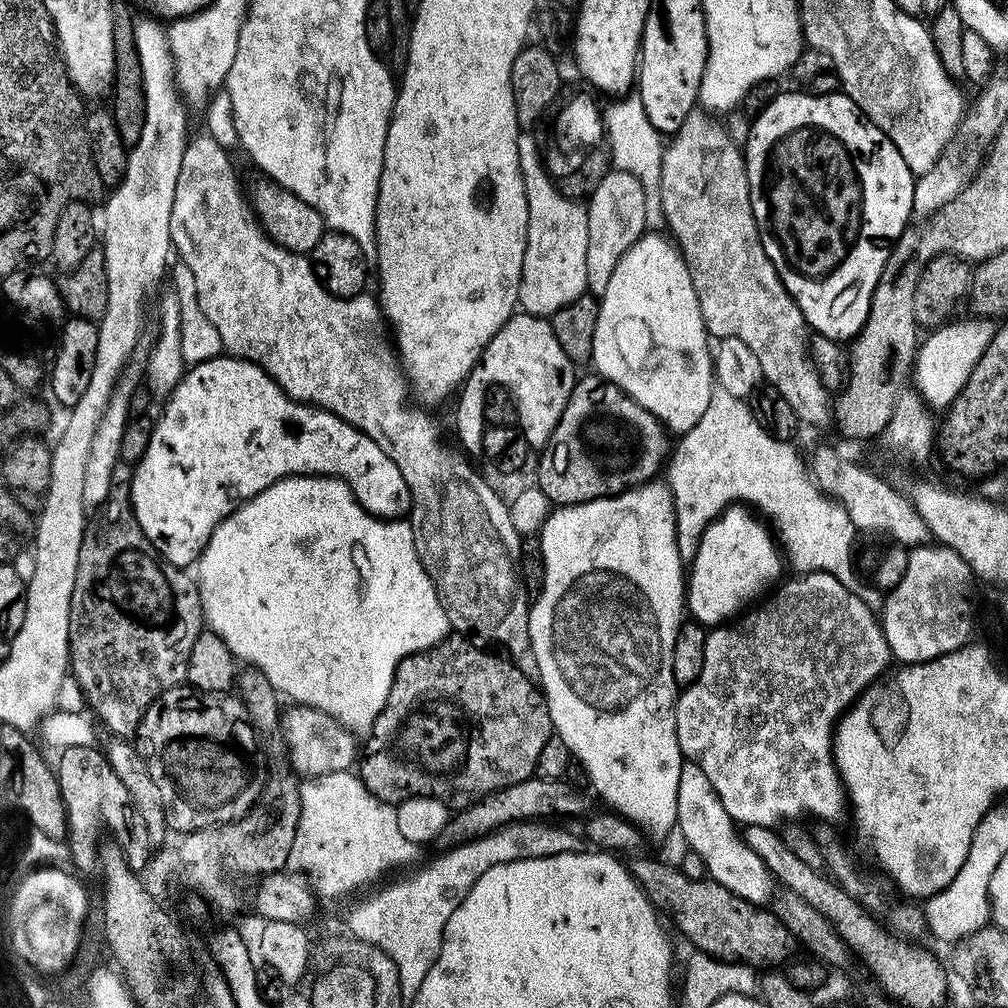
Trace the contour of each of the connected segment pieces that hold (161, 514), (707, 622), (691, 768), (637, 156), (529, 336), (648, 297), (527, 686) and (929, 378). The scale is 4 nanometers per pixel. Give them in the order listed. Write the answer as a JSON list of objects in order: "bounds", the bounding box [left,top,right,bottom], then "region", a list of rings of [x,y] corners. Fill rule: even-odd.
[{"bounds":[132,354,412,570],"region":[[[221,354],[212,360],[207,360],[201,364],[191,365],[185,371],[181,380],[176,383],[174,390],[163,401],[164,409],[160,412],[160,417],[155,417],[150,434],[150,446],[146,446],[146,454],[134,466],[132,474],[132,509],[136,515],[136,523],[142,526],[146,538],[155,546],[160,554],[160,559],[170,562],[175,568],[185,570],[191,569],[199,561],[200,553],[208,545],[208,539],[214,534],[214,530],[237,508],[248,500],[253,500],[262,490],[266,490],[271,484],[277,484],[287,476],[331,476],[348,485],[348,489],[354,494],[356,501],[368,511],[372,516],[378,516],[381,520],[399,520],[407,517],[412,511],[412,499],[410,498],[410,486],[406,486],[406,478],[398,471],[398,466],[364,432],[353,431],[352,436],[345,440],[340,440],[340,432],[349,431],[348,423],[342,418],[338,418],[334,413],[326,411],[324,408],[318,408],[315,404],[293,400],[287,396],[278,385],[273,382],[272,377],[264,371],[263,368],[252,364],[248,360],[239,359],[231,354]]]},{"bounds":[686,506,786,626],"region":[[[731,506],[721,512],[705,528],[700,539],[700,545],[697,546],[696,552],[690,557],[690,571],[686,576],[687,615],[695,623],[705,626],[723,625],[725,622],[731,621],[741,610],[747,609],[753,603],[751,600],[763,588],[769,587],[768,589],[771,589],[781,579],[780,571],[783,568],[786,568],[786,560],[782,555],[781,545],[778,543],[773,529],[751,507]]]},{"bounds":[676,762,774,905],"region":[[[685,762],[680,767],[680,781],[678,782],[678,814],[676,815],[676,828],[684,835],[687,847],[702,862],[706,862],[706,870],[711,879],[716,880],[726,890],[738,894],[751,904],[767,905],[773,899],[772,884],[774,878],[768,873],[767,866],[746,846],[744,840],[738,835],[737,825],[726,814],[726,806],[718,798],[714,786],[710,786],[710,778],[702,770],[702,766]]]},{"bounds":[602,94,666,229],"region":[[[628,94],[623,98],[613,99],[611,103],[612,105],[605,107],[602,112],[606,129],[606,148],[609,153],[612,151],[611,167],[618,172],[634,174],[634,178],[642,182],[642,190],[646,194],[648,228],[663,229],[665,222],[662,210],[662,158],[666,147],[665,137],[654,126],[650,126],[650,118],[646,118],[646,110],[639,95]]]},{"bounds":[455,310,578,457],"region":[[[520,310],[504,323],[502,330],[498,330],[494,338],[490,338],[486,350],[479,353],[474,370],[467,372],[463,378],[464,384],[462,380],[455,397],[456,436],[460,439],[459,447],[469,457],[479,457],[482,434],[486,427],[484,393],[489,388],[499,386],[512,395],[516,403],[516,418],[520,431],[524,433],[529,446],[540,450],[548,443],[550,434],[554,434],[554,426],[558,426],[562,410],[566,410],[578,372],[570,358],[562,354],[562,346],[558,346],[558,338],[554,338],[551,319],[531,316],[530,313]]]},{"bounds":[591,234,714,434],"region":[[[645,234],[622,256],[610,286],[599,297],[598,330],[594,330],[594,354],[591,363],[603,379],[614,382],[627,396],[654,414],[669,433],[685,434],[698,422],[709,405],[714,383],[713,349],[704,329],[702,310],[690,282],[690,270],[684,256],[667,235]]]},{"bounds":[358,638,554,810],"region":[[[445,638],[433,648],[427,648],[425,652],[415,652],[413,656],[407,656],[396,668],[396,673],[394,674],[392,685],[390,686],[390,697],[400,700],[410,699],[416,692],[416,668],[420,668],[420,688],[424,691],[424,701],[405,718],[404,725],[397,730],[396,737],[392,740],[392,749],[380,748],[377,752],[370,753],[365,760],[363,757],[363,759],[359,761],[358,775],[361,782],[366,786],[366,790],[370,790],[370,794],[374,794],[374,798],[378,798],[382,802],[395,806],[401,804],[403,800],[418,798],[419,796],[429,796],[435,800],[441,800],[442,803],[447,804],[449,809],[452,810],[468,808],[474,802],[486,798],[506,786],[514,786],[514,782],[529,780],[535,773],[538,754],[542,751],[542,746],[546,746],[548,739],[554,735],[550,710],[548,709],[547,702],[544,700],[544,694],[533,681],[526,678],[526,674],[522,674],[522,670],[518,670],[515,664],[503,655],[500,655],[501,657],[491,656],[490,653],[483,652],[480,648],[475,648],[475,646],[480,646],[473,643],[471,639],[452,639],[453,638]],[[480,668],[488,668],[488,676],[480,676]]]},{"bounds":[912,316,997,409],"region":[[[979,316],[972,320],[952,320],[937,329],[933,329],[925,341],[917,347],[916,360],[913,364],[912,380],[916,382],[915,391],[927,407],[947,409],[954,398],[969,381],[978,359],[985,353],[986,346],[994,338],[997,325],[991,319]]]}]

